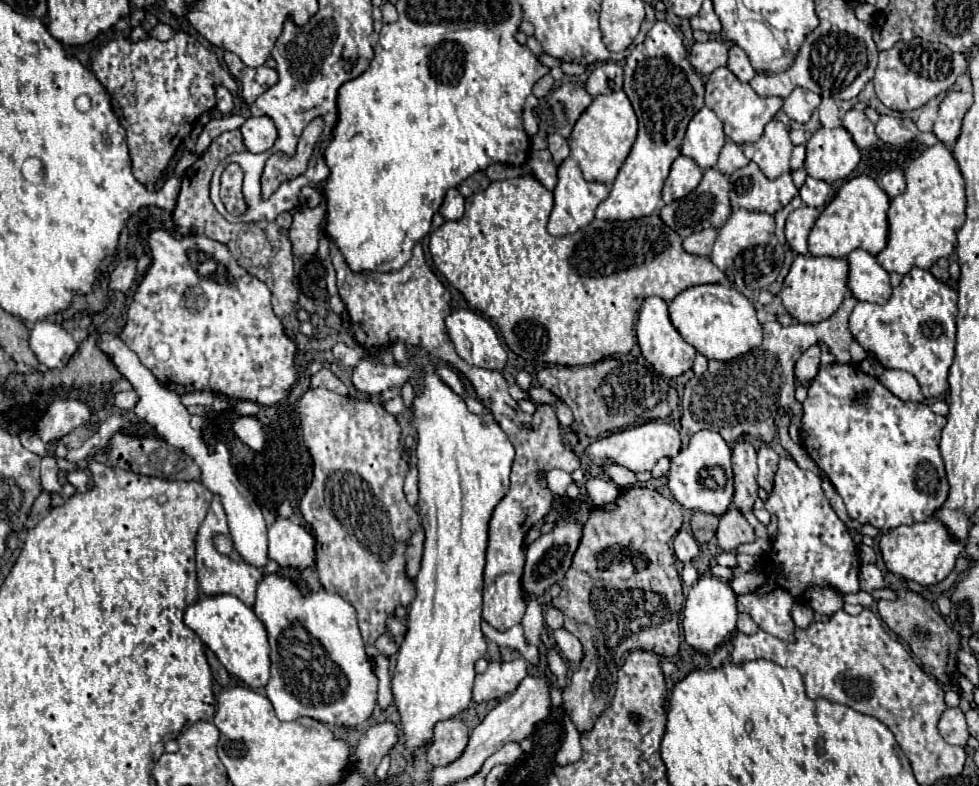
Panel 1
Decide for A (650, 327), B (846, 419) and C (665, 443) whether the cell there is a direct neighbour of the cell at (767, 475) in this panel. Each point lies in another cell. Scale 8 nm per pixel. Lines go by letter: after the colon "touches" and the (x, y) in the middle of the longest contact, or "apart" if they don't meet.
A: apart
B: apart
C: apart

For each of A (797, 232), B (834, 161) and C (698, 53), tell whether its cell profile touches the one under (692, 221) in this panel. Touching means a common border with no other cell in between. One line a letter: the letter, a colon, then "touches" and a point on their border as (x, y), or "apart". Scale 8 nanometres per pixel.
A: apart
B: apart
C: apart

